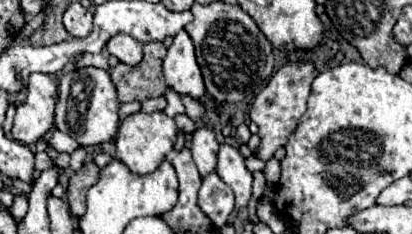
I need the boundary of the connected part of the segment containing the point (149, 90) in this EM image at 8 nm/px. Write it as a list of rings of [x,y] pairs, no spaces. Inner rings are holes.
[[[161,41],[143,45],[143,59],[137,65],[117,63],[111,69],[111,81],[117,87],[119,101],[145,101],[149,97],[161,97],[167,91],[167,83],[161,73],[161,61],[167,49]]]

